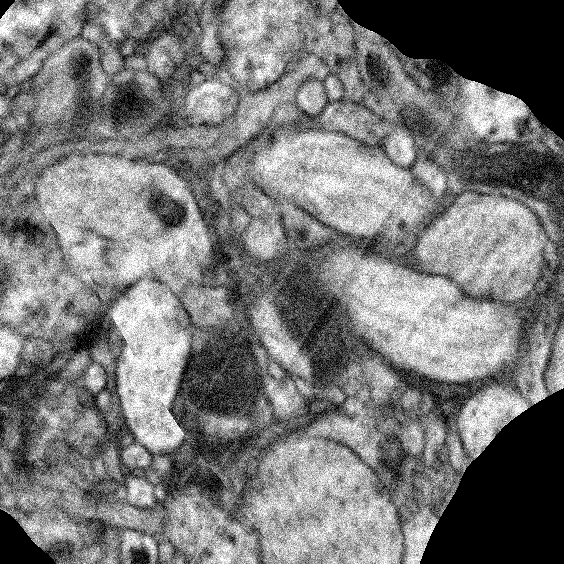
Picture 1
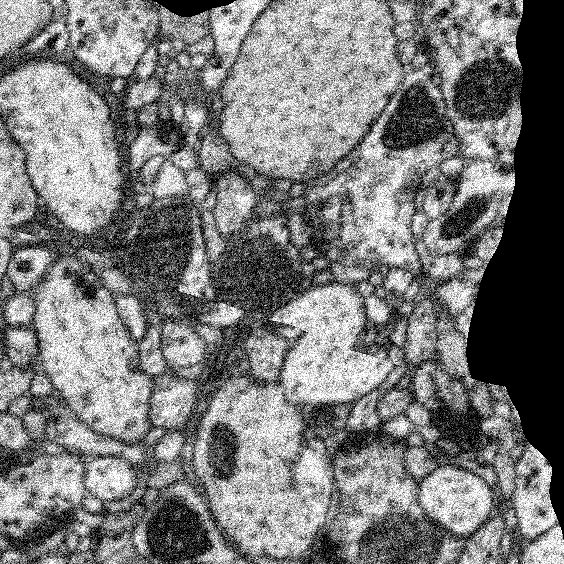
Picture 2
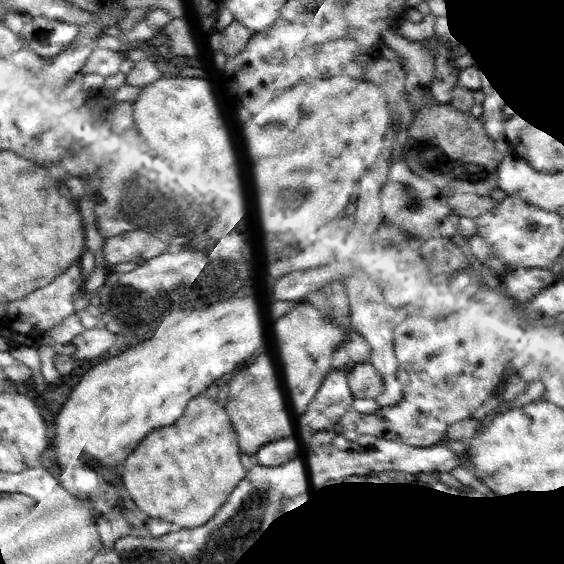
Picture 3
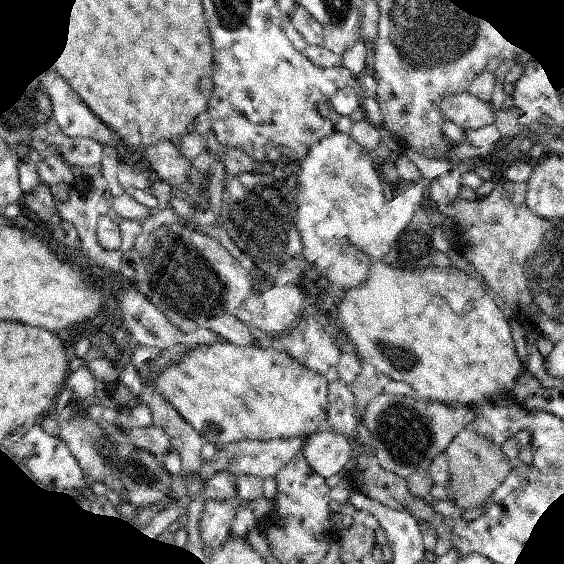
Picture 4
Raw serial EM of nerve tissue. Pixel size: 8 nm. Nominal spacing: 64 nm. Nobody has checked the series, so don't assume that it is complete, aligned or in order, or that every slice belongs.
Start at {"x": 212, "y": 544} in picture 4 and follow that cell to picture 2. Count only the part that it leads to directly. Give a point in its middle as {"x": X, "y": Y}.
{"x": 7, "y": 430}

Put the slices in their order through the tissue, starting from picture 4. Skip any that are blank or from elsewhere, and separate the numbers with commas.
4, 2, 1, 3

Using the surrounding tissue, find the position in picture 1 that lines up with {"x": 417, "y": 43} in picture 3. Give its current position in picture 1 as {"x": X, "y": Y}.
{"x": 4, "y": 195}

